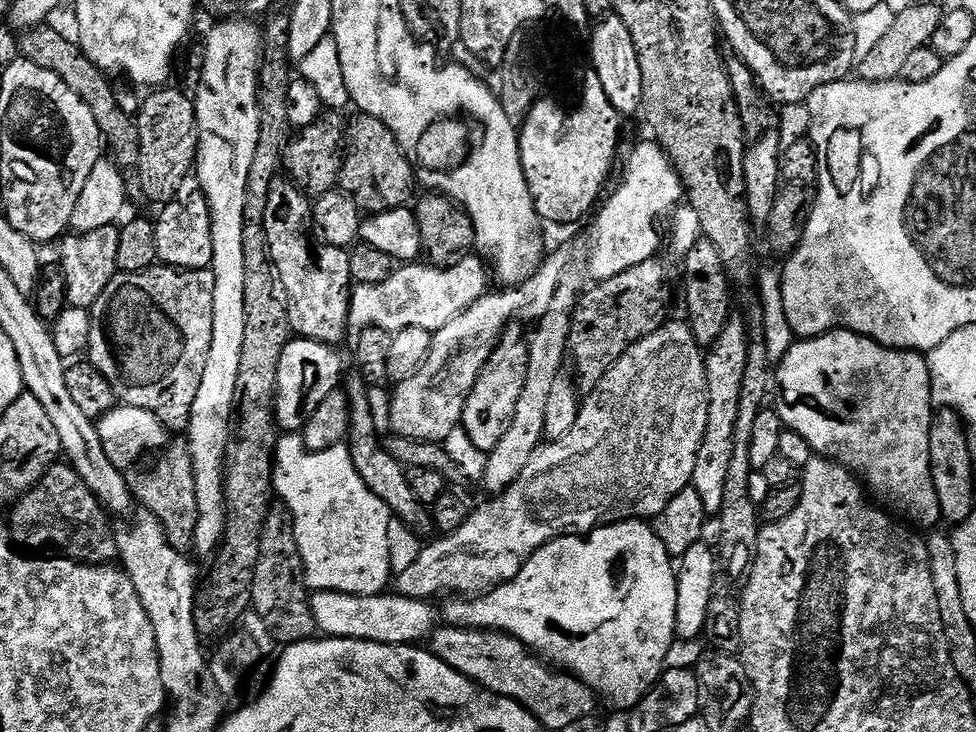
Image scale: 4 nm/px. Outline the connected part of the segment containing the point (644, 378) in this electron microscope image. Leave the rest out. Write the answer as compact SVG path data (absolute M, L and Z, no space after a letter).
M684 322L661 323L647 336L632 341L611 361L612 369L601 378L600 389L583 397L571 432L561 440L536 447L512 485L493 495L492 501L482 505L477 512L469 511L468 519L457 532L425 543L425 548L423 545L415 553L413 564L395 577L395 591L426 601L431 601L443 588L453 588L456 594L476 594L518 575L532 553L569 530L587 534L594 525L603 525L613 518L659 516L672 497L691 485L696 455L707 432L705 357L692 330Z

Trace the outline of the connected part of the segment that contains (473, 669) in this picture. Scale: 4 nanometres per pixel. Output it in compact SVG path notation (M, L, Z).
M448 626L452 628L435 629L430 640L431 651L436 653L439 660L445 660L456 672L460 672L467 680L472 680L480 687L492 692L496 696L505 696L511 700L520 699L520 692L524 692L524 647L522 642L507 632L489 630L484 626Z

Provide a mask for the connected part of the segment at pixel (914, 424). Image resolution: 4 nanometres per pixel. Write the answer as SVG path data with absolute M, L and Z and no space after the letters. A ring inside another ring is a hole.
M833 329L825 332L823 336L807 337L792 345L785 354L782 364L777 372L774 372L774 384L778 386L776 392L776 410L779 418L787 429L798 433L811 447L813 453L819 457L830 459L841 467L857 474L859 479L864 480L869 493L877 492L888 504L893 504L896 508L901 508L904 512L909 512L914 519L920 520L920 524L927 530L935 529L936 523L941 523L940 499L933 486L932 480L932 418L934 415L934 405L932 402L932 383L930 382L929 366L927 357L923 353L913 352L911 349L888 348L876 340L867 336L860 336L851 329Z

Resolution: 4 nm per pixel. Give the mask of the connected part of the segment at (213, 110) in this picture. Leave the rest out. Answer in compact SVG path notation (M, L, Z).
M224 18L217 23L220 25L209 34L208 45L204 48L204 69L200 72L204 85L194 96L197 133L210 130L224 136L224 152L236 146L238 172L247 179L258 148L260 128L259 76L264 34L261 25L256 23L252 18Z

